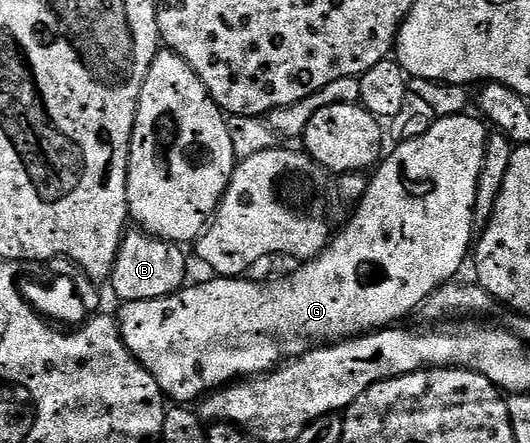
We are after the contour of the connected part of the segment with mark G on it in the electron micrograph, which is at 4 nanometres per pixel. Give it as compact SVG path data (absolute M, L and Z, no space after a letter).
M462 114L456 116L440 116L435 120L436 124L432 128L424 130L420 136L412 135L410 138L394 145L395 149L388 151L382 157L381 163L374 169L373 175L368 179L365 194L354 205L351 221L343 229L336 231L331 237L331 243L315 256L313 259L300 263L299 269L292 276L287 276L284 280L267 280L263 285L259 285L251 278L240 278L238 276L215 276L211 280L203 280L200 284L192 283L184 286L179 291L166 296L165 298L153 298L152 300L142 300L133 302L128 300L118 305L117 319L119 322L119 333L123 335L123 344L131 351L131 355L138 360L139 365L157 382L157 386L163 391L164 397L168 401L178 402L187 406L192 402L212 393L216 388L222 388L240 378L254 378L263 375L264 372L278 368L280 364L293 360L297 356L304 356L312 348L333 344L341 340L350 340L352 336L362 336L372 330L378 330L394 325L402 316L407 316L411 311L418 309L426 300L434 294L438 288L444 284L452 283L455 276L463 268L463 263L468 263L469 253L473 248L473 233L476 231L475 223L475 195L477 194L477 182L481 178L481 166L485 158L485 146L489 128L478 115L469 116Z

